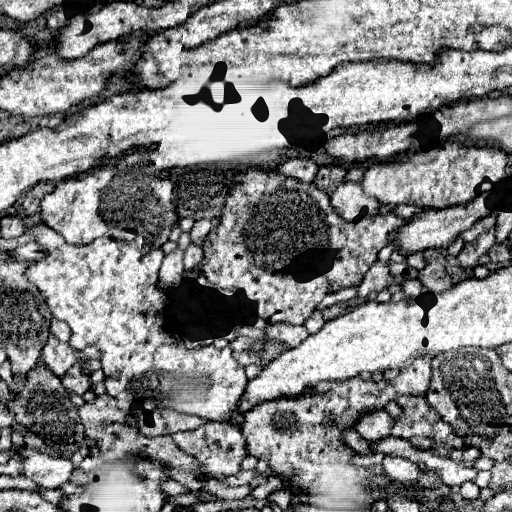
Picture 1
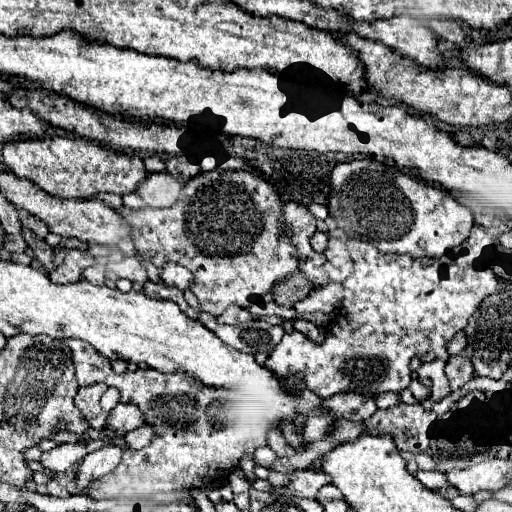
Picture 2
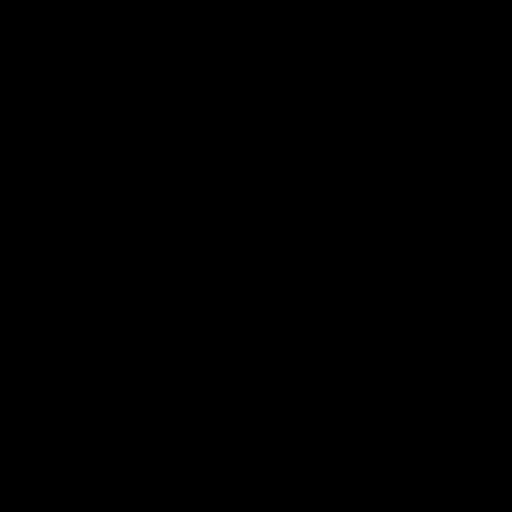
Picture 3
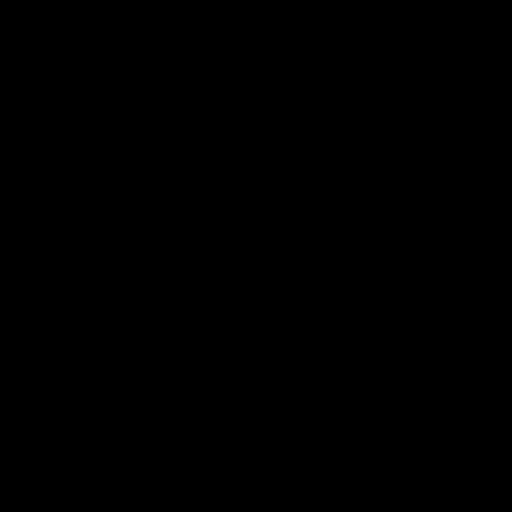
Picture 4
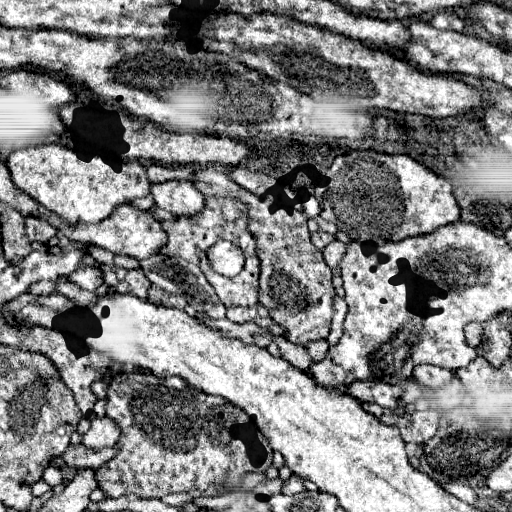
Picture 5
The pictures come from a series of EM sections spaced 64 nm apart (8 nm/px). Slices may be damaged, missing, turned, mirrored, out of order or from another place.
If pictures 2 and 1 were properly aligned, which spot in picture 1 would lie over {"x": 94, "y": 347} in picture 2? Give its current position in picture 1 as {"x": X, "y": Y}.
{"x": 414, "y": 360}

